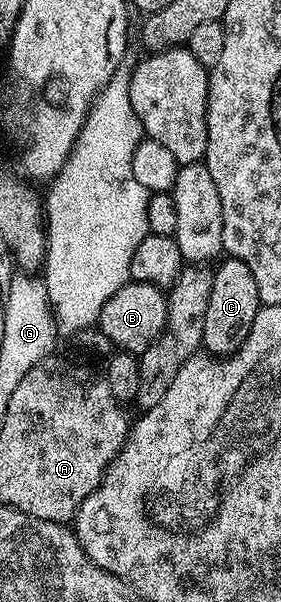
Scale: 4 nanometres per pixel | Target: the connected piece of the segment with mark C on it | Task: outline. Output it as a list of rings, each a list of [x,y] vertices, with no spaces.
[[[226,257],[217,266],[213,268],[212,294],[208,297],[208,313],[204,313],[202,347],[211,356],[229,357],[236,354],[244,345],[252,329],[252,321],[256,321],[258,308],[263,304],[260,301],[260,289],[256,289],[256,277],[252,277],[252,269],[248,269],[244,261]]]

